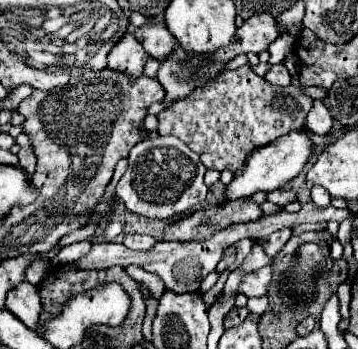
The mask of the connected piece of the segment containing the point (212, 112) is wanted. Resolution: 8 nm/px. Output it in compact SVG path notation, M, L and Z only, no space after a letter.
M241 66L237 70L223 70L213 82L195 88L187 98L173 102L171 108L159 112L157 132L183 140L201 156L201 162L207 168L237 172L253 150L287 132L303 130L311 106L313 98L303 94L297 86L273 88L271 84L265 84L265 78L253 74L249 66Z

